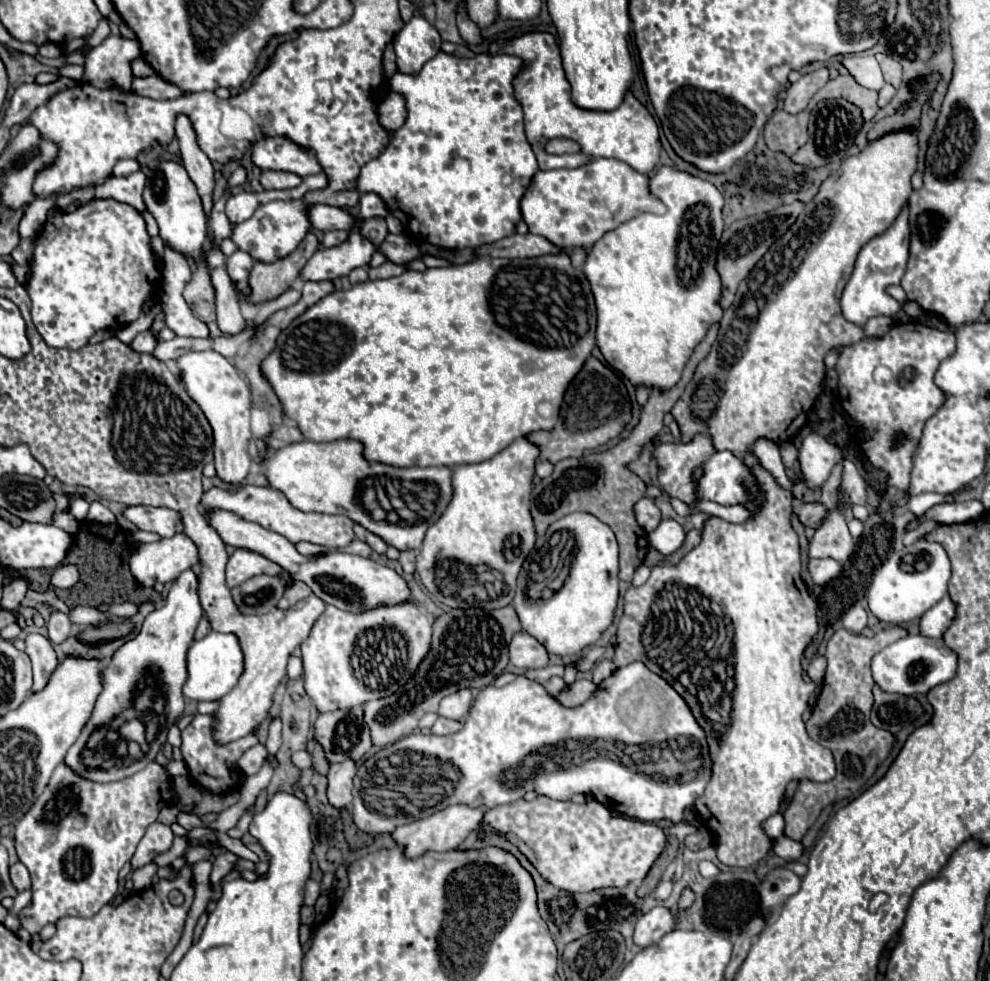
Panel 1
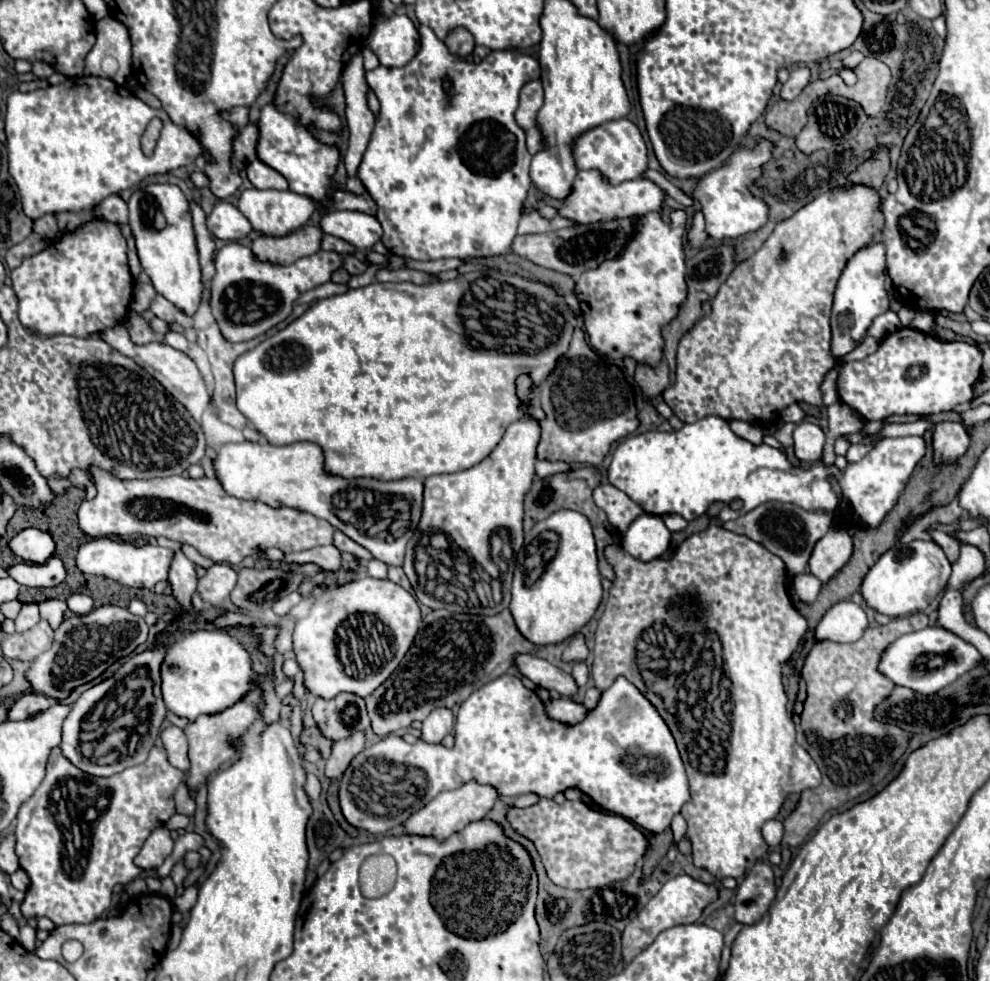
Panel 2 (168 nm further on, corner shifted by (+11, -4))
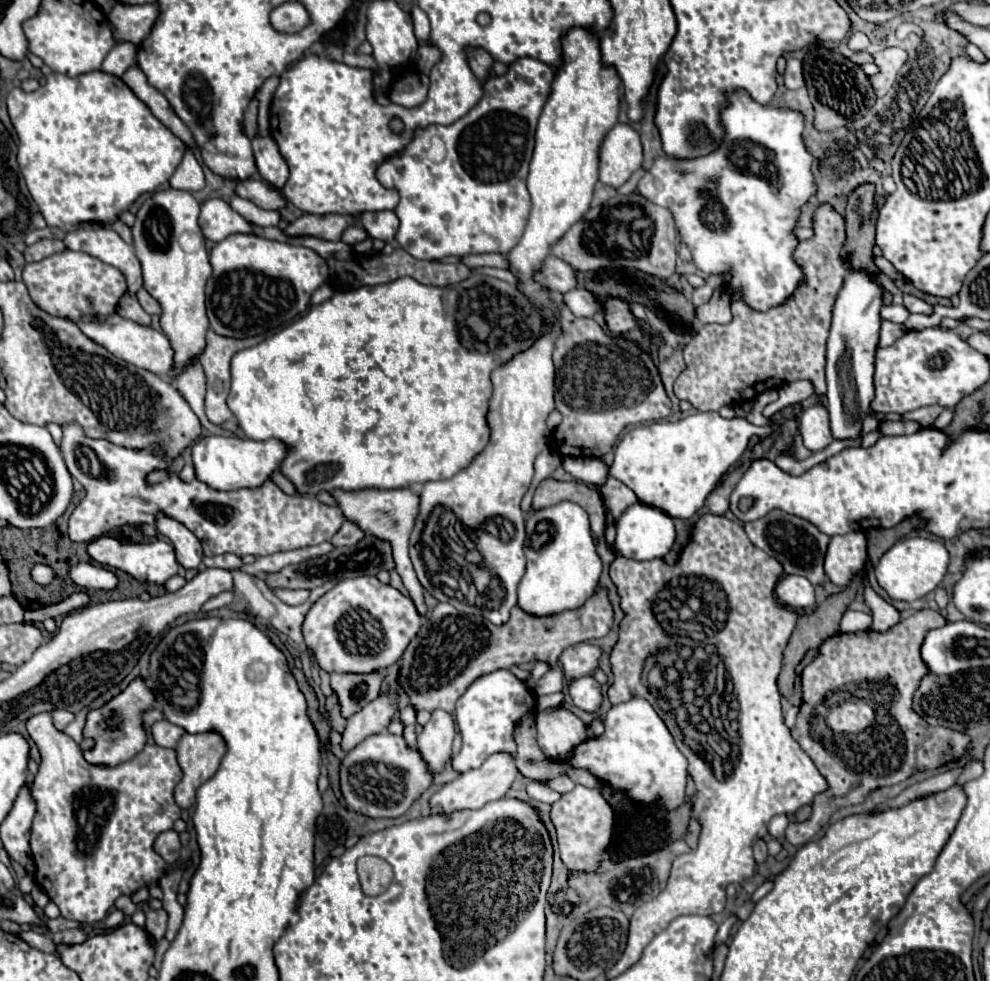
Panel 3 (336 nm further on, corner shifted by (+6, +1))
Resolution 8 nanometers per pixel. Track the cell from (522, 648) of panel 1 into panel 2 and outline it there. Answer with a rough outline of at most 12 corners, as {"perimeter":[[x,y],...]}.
{"perimeter":[[534,654],[516,656],[516,666],[540,688],[568,698],[578,694],[570,674]]}

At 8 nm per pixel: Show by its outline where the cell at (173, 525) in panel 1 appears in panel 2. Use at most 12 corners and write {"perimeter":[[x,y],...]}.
{"perimeter":[[88,466],[92,538],[142,534],[236,566],[332,544],[330,522],[214,478]]}

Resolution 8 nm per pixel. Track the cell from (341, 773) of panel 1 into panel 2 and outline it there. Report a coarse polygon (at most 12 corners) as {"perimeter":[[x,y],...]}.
{"perimeter":[[354,732],[334,744],[326,776],[340,780],[364,748],[366,734]]}

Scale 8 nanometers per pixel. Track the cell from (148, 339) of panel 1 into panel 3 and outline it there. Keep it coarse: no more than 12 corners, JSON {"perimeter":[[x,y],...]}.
{"perimeter":[[133,293],[121,297],[117,313],[139,325],[151,325],[149,313]]}

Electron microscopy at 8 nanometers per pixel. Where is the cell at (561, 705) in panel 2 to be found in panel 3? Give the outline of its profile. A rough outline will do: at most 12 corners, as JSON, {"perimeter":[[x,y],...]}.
{"perimeter":[[567,707],[537,713],[537,739],[547,757],[565,757],[587,737]]}

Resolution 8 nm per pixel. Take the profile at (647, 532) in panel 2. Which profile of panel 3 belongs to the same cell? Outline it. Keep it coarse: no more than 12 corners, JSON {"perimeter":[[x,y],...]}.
{"perimeter":[[635,503],[617,521],[615,553],[647,561],[675,543],[673,519]]}

